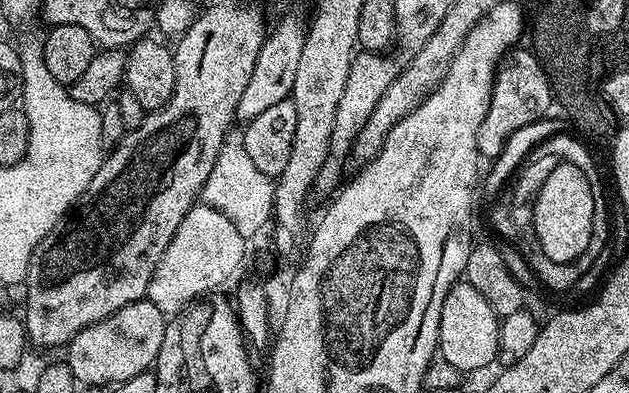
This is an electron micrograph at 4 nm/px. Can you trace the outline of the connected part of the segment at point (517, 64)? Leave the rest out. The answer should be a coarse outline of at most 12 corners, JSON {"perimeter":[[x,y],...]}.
{"perimeter":[[502,58],[478,155],[498,157],[513,132],[544,119],[552,90],[539,59]]}

